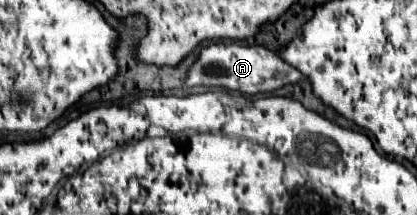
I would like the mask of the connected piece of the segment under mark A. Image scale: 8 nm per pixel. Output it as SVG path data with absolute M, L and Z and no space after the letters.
M239 42L212 43L201 50L199 60L191 66L187 86L211 86L211 88L227 88L241 94L259 94L271 92L285 84L297 84L305 76L281 60L281 56L263 46L241 46Z

